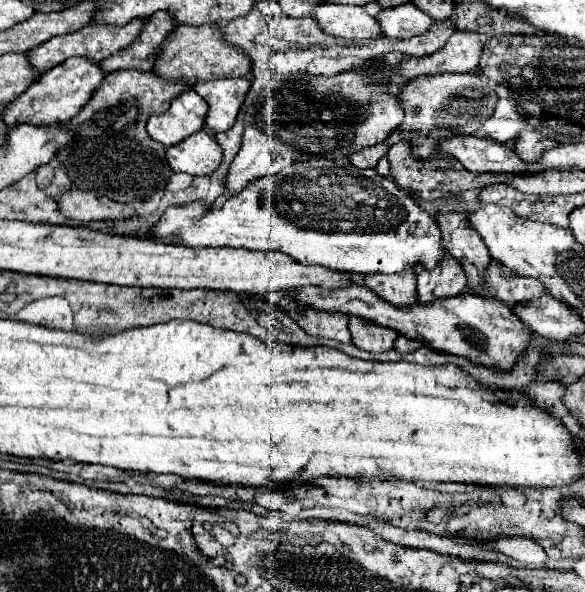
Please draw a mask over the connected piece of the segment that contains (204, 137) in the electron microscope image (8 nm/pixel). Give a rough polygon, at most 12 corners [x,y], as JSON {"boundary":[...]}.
{"boundary":[[197,131],[167,149],[173,171],[209,175],[223,149],[211,133]]}

